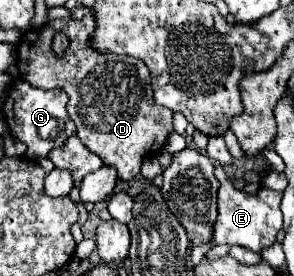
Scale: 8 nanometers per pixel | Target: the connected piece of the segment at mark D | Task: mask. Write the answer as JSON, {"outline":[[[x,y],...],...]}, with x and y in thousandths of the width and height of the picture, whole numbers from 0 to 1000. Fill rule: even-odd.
{"outline":[[[286,58],[279,72],[184,72],[143,101],[109,101],[82,123],[82,138],[61,159],[61,254],[68,275],[102,297],[122,319],[211,319],[238,370],[231,370],[231,420],[265,464],[265,500],[347,572],[354,594],[388,601],[401,616],[408,652],[449,652],[483,601],[483,572],[531,558],[558,522],[565,500],[585,478],[585,399],[537,384],[517,355],[510,319],[510,261],[483,217],[442,210],[442,203],[395,203],[395,196],[340,196],[313,188],[293,167],[299,130],[320,116],[320,65]],[[190,116],[211,116],[231,130],[238,159],[218,188],[218,203],[190,210],[177,181],[177,130]]]}

